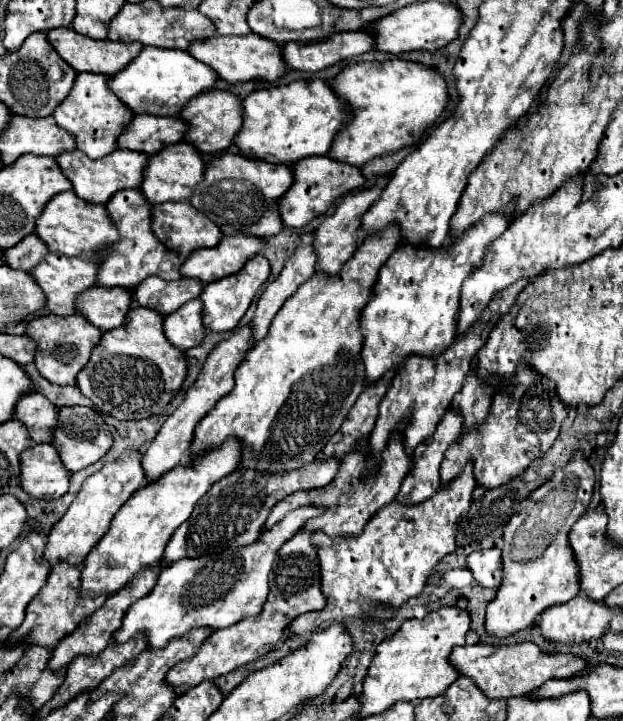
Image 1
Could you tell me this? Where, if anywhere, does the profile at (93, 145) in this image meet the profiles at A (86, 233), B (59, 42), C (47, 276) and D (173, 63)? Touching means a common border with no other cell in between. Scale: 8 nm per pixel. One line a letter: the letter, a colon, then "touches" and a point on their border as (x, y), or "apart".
A: apart
B: touches (94, 73)
C: apart
D: touches (118, 97)

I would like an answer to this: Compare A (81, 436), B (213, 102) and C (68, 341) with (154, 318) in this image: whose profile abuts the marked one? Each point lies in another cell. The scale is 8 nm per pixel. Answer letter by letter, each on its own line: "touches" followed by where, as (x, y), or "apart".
A: touches (97, 409)
B: apart
C: touches (89, 358)

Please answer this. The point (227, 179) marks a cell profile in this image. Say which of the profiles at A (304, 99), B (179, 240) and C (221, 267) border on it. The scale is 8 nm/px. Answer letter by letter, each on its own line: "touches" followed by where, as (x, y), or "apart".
A: touches (263, 159)
B: touches (207, 216)
C: touches (243, 234)

